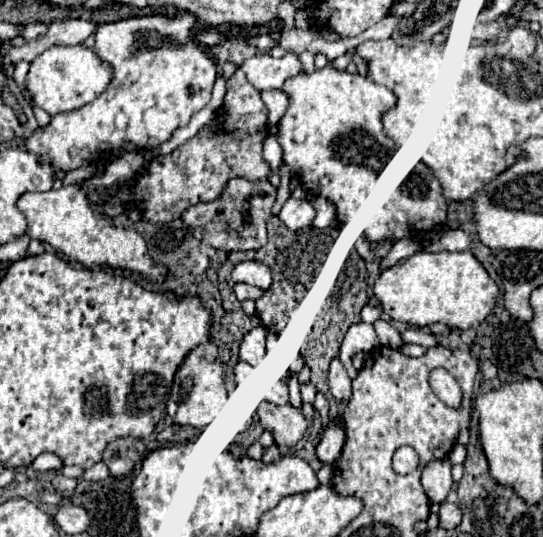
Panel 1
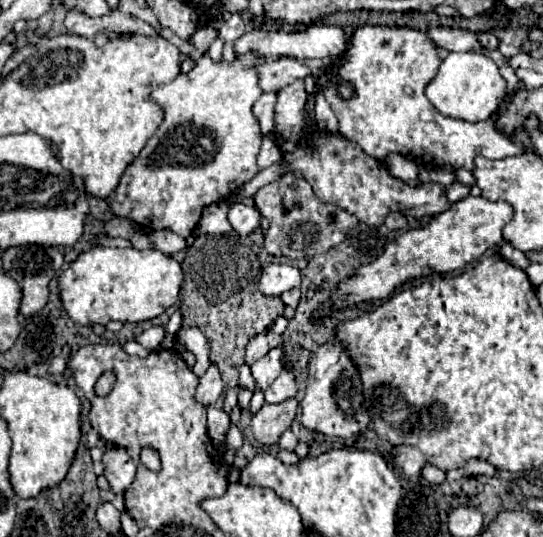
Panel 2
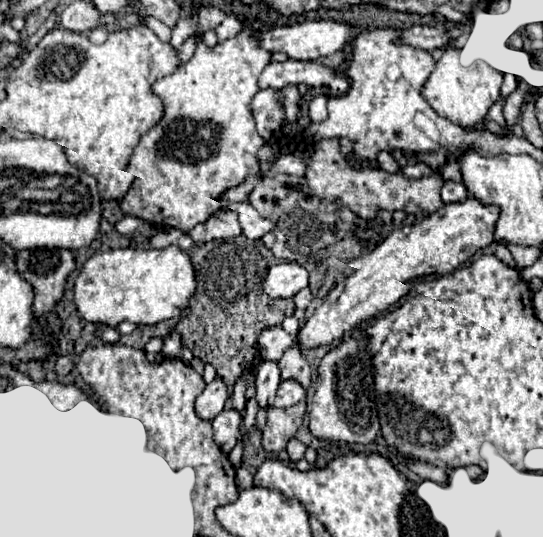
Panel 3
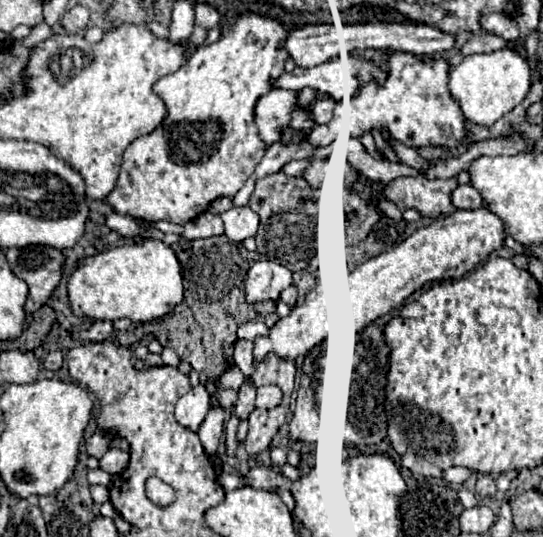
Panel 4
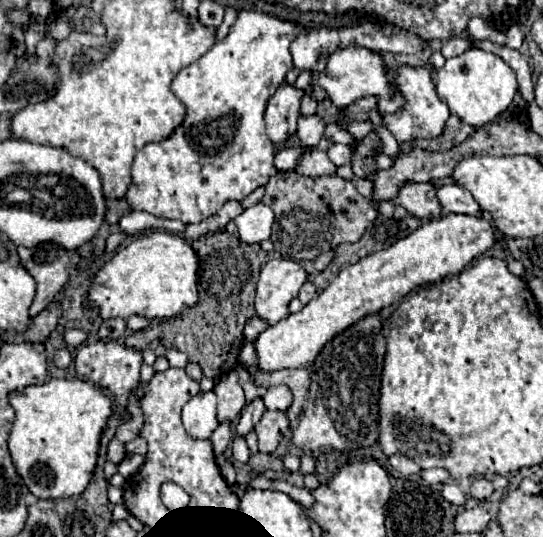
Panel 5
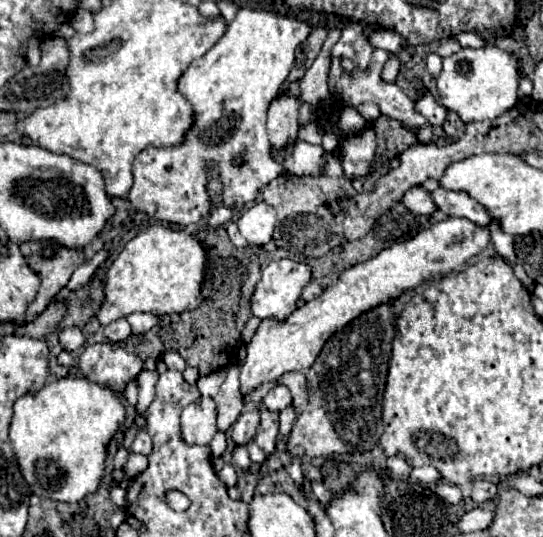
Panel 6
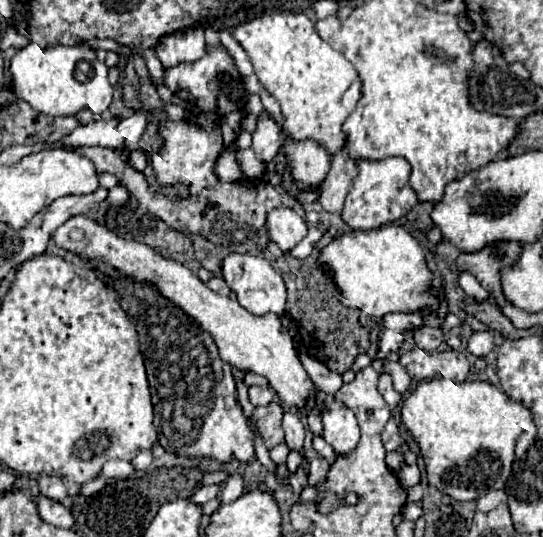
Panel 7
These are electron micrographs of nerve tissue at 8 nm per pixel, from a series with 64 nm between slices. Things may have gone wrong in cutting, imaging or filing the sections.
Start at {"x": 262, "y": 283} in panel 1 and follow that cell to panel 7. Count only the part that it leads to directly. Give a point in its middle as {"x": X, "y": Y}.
{"x": 260, "y": 291}

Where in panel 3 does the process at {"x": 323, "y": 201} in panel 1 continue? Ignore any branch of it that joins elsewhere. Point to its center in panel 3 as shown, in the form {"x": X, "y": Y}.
{"x": 224, "y": 225}

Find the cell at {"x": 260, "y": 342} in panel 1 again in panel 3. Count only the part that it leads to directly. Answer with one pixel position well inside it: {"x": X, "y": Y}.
{"x": 269, "y": 374}

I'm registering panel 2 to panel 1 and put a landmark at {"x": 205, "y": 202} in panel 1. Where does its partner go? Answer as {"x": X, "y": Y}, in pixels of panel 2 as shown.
{"x": 327, "y": 207}

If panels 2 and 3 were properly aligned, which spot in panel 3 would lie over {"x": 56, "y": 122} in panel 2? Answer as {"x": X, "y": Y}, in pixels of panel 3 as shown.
{"x": 49, "y": 120}

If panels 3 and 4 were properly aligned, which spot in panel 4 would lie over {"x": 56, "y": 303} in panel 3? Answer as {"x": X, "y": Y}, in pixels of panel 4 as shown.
{"x": 44, "y": 301}

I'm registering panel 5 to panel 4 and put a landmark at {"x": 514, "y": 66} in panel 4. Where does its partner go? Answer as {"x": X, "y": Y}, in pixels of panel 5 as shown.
{"x": 495, "y": 68}

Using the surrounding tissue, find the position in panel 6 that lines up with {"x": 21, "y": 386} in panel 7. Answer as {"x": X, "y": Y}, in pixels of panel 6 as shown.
{"x": 515, "y": 391}

